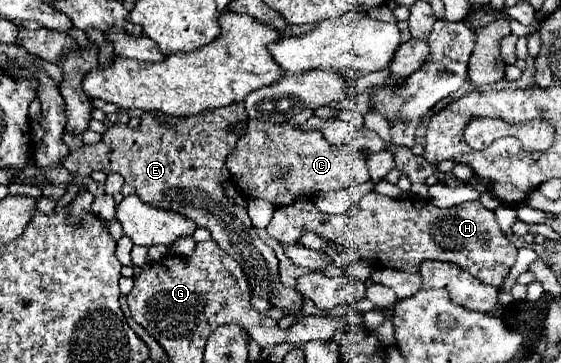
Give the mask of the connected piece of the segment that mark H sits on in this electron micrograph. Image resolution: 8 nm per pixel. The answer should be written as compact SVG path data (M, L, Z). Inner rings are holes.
M370 192L360 202L356 202L348 212L344 212L340 216L324 214L312 202L302 200L302 202L290 204L290 206L276 208L274 218L268 224L266 232L280 242L292 244L292 242L300 240L300 234L304 228L316 232L322 238L328 238L328 240L342 244L344 248L352 250L358 258L370 262L374 268L396 268L396 270L404 270L404 272L418 272L418 268L424 260L442 260L442 262L458 264L462 270L470 272L480 282L486 282L492 286L502 286L504 276L514 266L516 254L518 254L518 248L500 230L494 212L484 208L478 200L464 202L464 204L452 206L452 208L438 208L430 200L424 200L424 198L414 200L412 196L406 196L406 198L394 200L394 198Z

